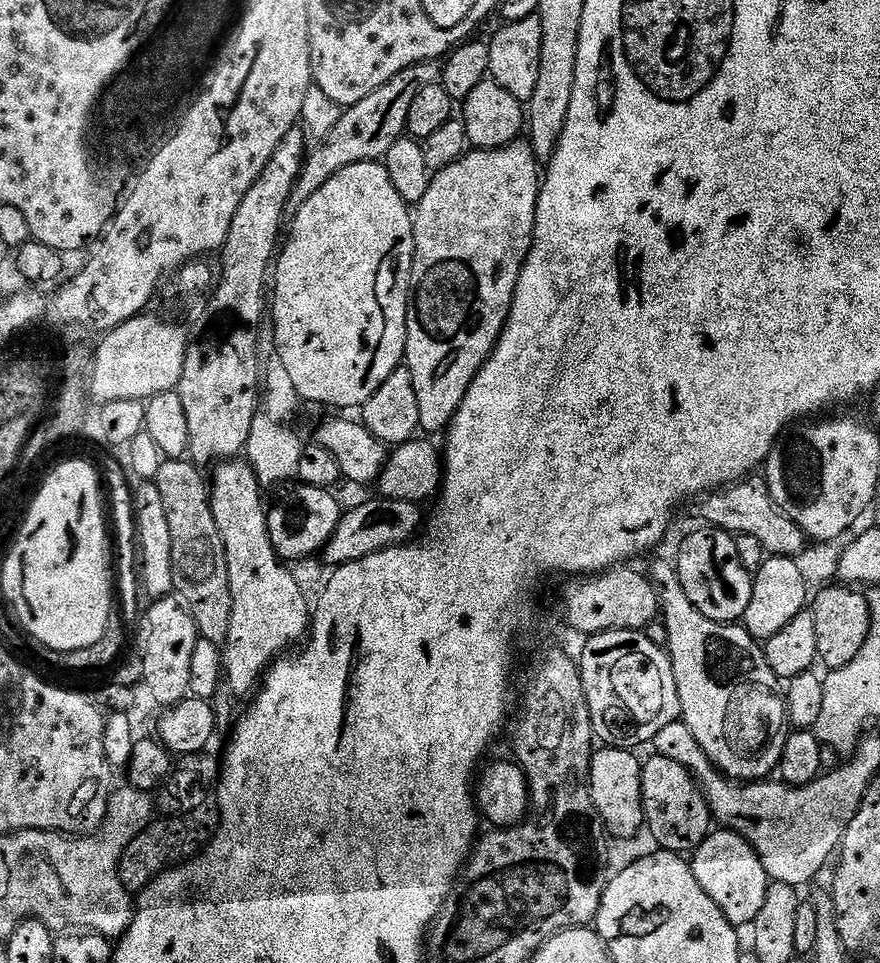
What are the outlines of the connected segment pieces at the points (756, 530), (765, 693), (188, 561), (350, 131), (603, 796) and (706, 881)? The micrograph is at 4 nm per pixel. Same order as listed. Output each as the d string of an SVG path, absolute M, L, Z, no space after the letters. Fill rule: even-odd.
M745 478L739 484L711 493L695 505L705 525L722 528L726 532L758 538L768 556L796 558L806 548L806 537L799 526L772 501L767 479Z
M671 559L656 560L650 571L652 585L660 594L662 623L668 632L666 651L672 660L674 678L677 680L680 715L685 726L694 734L694 742L702 746L706 758L717 772L737 782L764 782L777 771L790 731L788 706L785 697L776 687L778 681L774 670L764 657L764 649L739 623L719 624L706 618L682 590L680 576Z
M165 459L158 470L155 483L161 495L169 520L172 558L172 582L177 597L192 615L196 631L201 639L217 646L223 645L229 636L230 615L233 613L233 596L230 594L229 568L226 566L225 543L222 542L218 524L214 521L211 491L207 479L198 472L199 467L188 461Z
M436 62L426 64L415 64L402 74L390 78L386 86L374 90L367 98L362 98L354 106L343 109L338 118L338 126L330 130L330 134L325 140L319 141L307 153L304 161L304 168L300 171L298 182L286 202L285 217L291 218L306 206L306 201L313 194L318 194L338 170L346 170L346 166L354 166L362 162L380 162L383 161L384 155L398 142L400 137L406 132L406 114L410 114L410 105L414 103L415 96L426 86L437 83L440 79L441 65Z
M601 747L592 757L592 801L596 807L596 813L600 815L600 821L603 822L605 829L612 832L620 840L628 840L631 836L636 836L645 827L644 818L644 799L642 798L642 782L640 774L642 771L641 757L636 757L635 751L627 748Z
M727 830L709 831L708 837L691 853L690 863L694 878L698 878L698 886L714 898L714 906L722 910L733 926L738 928L743 923L756 923L758 910L762 910L762 902L766 902L770 881L758 854L744 837Z

